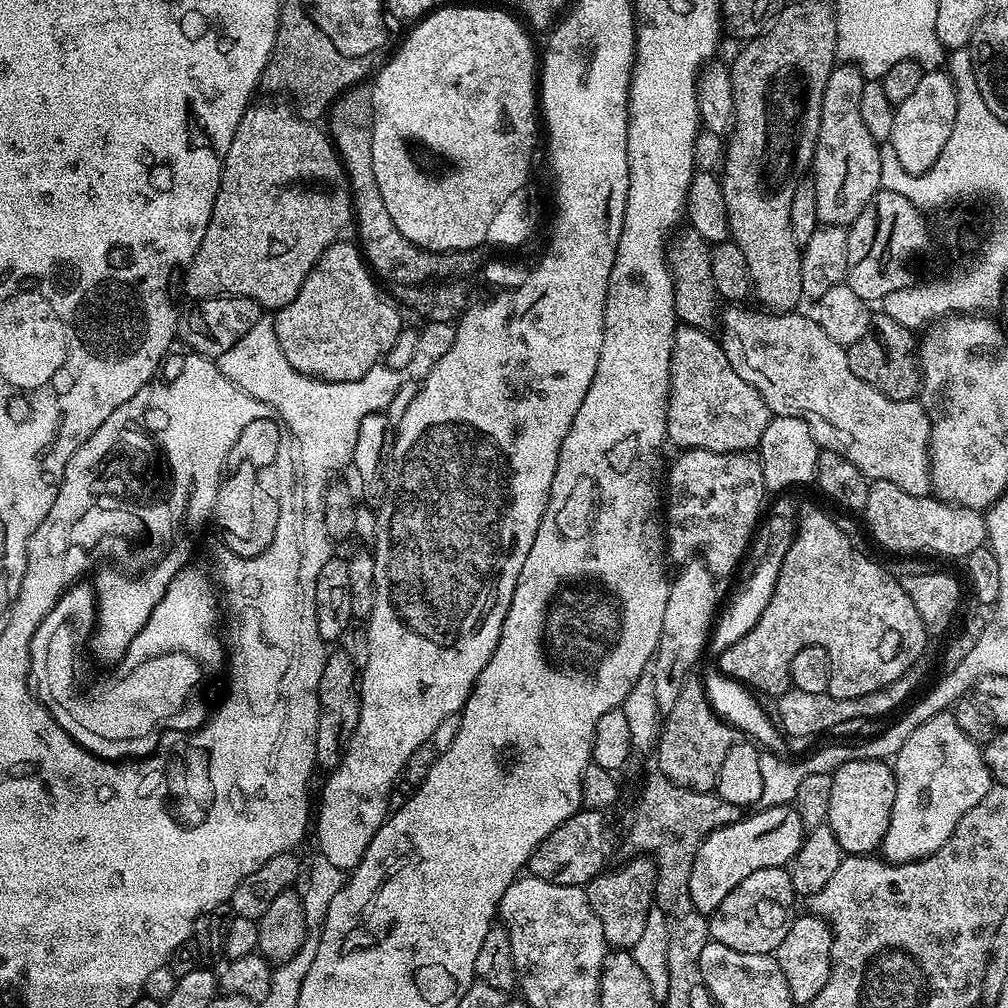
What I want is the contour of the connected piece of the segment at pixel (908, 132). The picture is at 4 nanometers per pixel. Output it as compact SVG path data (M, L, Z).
M944 70L925 71L922 82L906 98L906 102L895 105L896 113L894 114L894 130L890 143L894 146L896 160L902 162L902 170L910 174L922 174L938 162L938 154L946 147L946 141L949 140L950 134L954 130L954 118L958 114L958 102L956 101L956 84L952 81L951 76Z

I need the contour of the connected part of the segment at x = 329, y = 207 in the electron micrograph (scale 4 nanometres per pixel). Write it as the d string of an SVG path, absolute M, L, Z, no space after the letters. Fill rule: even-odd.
M253 103L244 112L242 122L238 122L238 130L234 130L234 142L230 142L230 150L220 171L220 185L216 191L212 217L206 226L206 234L182 276L182 288L184 280L184 288L192 295L193 301L208 300L212 296L245 296L254 298L254 302L258 302L264 310L285 308L287 304L294 302L294 298L298 298L298 290L302 290L302 284L316 269L316 264L322 258L324 251L341 239L343 232L340 231L347 224L349 227L353 223L352 190L348 186L348 176L344 173L344 166L340 162L340 155L336 152L336 145L332 143L327 131L319 123L304 119L291 103L288 104Z

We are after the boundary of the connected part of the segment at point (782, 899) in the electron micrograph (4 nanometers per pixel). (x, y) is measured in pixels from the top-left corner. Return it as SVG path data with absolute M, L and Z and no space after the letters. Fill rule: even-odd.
M787 867L767 868L766 870L754 870L750 878L742 878L722 903L718 910L714 910L708 917L708 935L711 939L722 942L722 946L730 946L730 950L742 950L742 954L772 954L778 946L782 946L782 938L786 938L786 930L790 930L797 911L798 897L792 889L792 873Z

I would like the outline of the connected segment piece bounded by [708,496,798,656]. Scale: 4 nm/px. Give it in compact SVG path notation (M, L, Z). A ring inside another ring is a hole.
M780 496L773 506L768 510L768 515L763 522L757 527L753 535L753 541L749 547L749 557L759 558L756 566L751 570L750 576L745 580L740 588L739 594L734 595L726 608L721 609L715 624L713 633L709 639L709 653L717 656L722 651L728 649L738 642L744 634L748 634L753 629L755 622L761 617L766 605L770 602L770 596L774 592L774 582L777 581L778 571L782 566L782 559L786 556L786 551L792 545L796 531L796 521L798 512L796 506L788 500L789 497ZM712 652L712 653L711 653Z

